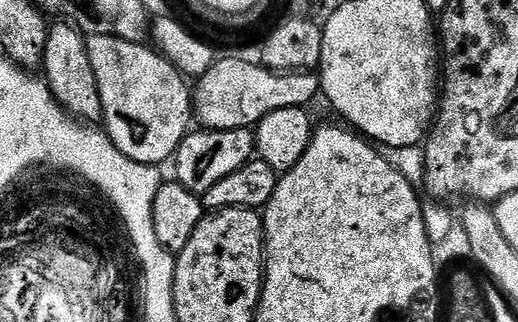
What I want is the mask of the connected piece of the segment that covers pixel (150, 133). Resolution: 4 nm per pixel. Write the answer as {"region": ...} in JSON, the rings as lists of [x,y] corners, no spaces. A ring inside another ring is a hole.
{"region":[[[90,36],[87,42],[102,98],[102,124],[114,146],[134,162],[160,166],[163,160],[171,161],[190,132],[188,123],[194,120],[189,81],[147,43],[135,44],[113,36]]]}

